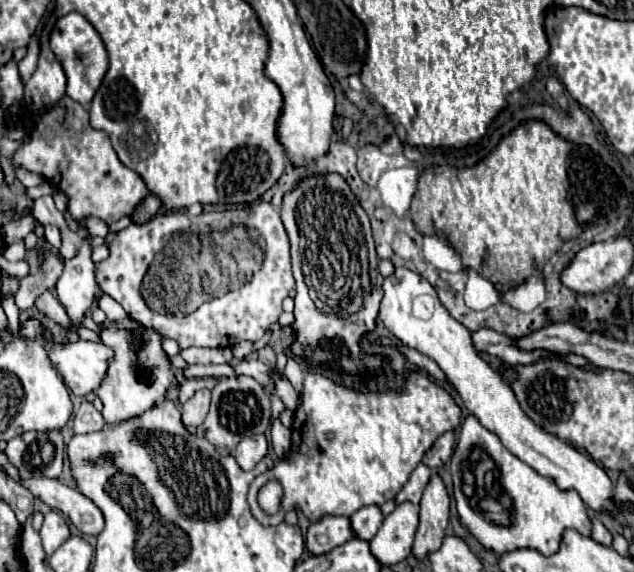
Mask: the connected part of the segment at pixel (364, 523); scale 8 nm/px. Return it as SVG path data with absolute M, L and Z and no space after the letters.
M372 504L372 506L364 506L358 512L354 512L350 516L350 522L352 522L354 534L358 538L370 540L370 538L374 538L374 534L378 532L378 528L382 526L384 514L382 514L382 510L380 510L378 504Z

